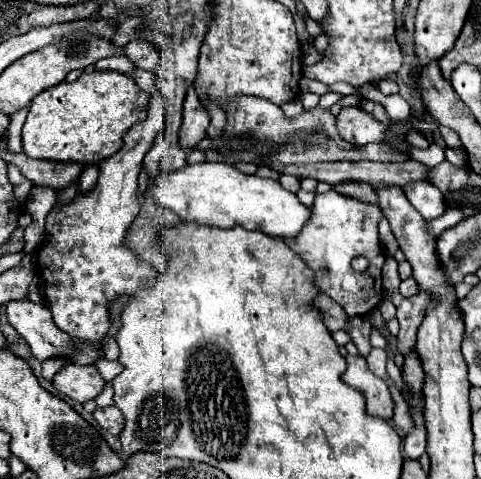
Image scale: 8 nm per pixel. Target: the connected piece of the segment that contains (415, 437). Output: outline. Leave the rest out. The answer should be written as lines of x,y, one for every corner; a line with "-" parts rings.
416,408
416,412
410,412
416,422
416,430
404,438
404,454
412,460
418,460
426,452
426,428
422,420
422,410
424,408

